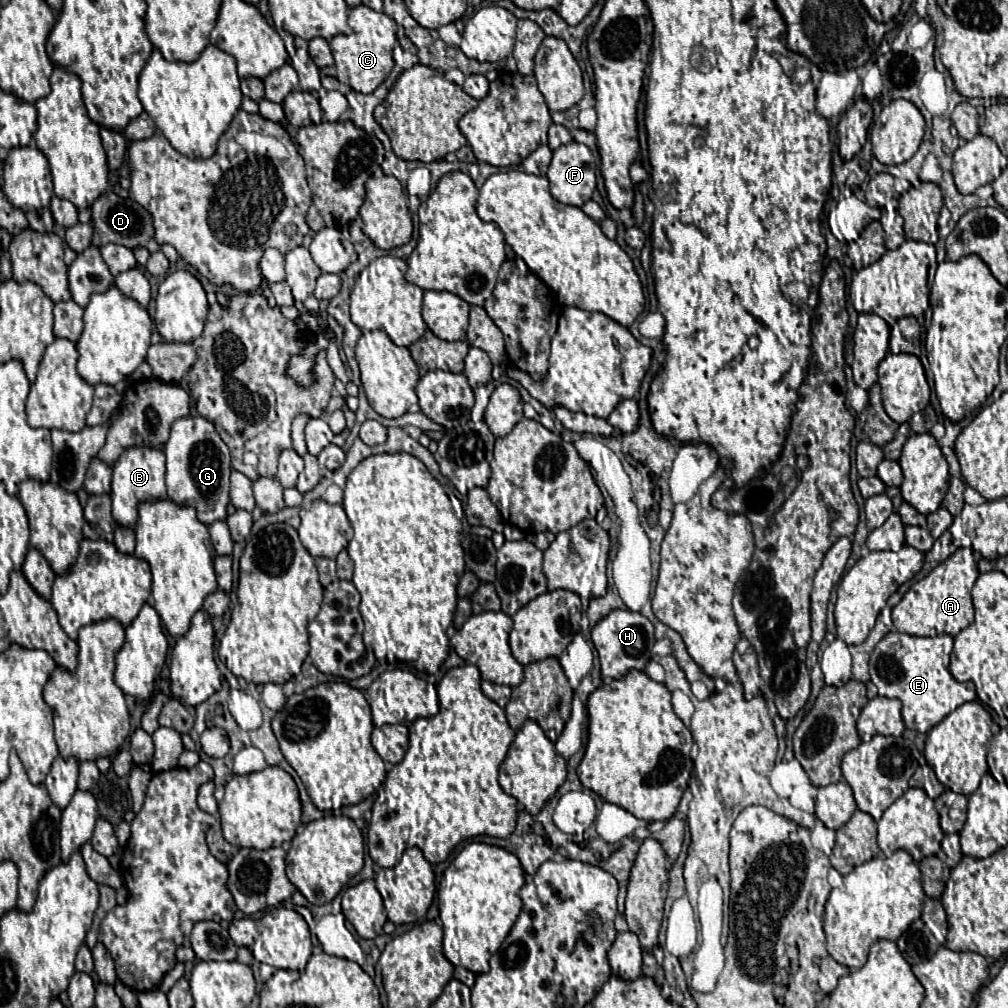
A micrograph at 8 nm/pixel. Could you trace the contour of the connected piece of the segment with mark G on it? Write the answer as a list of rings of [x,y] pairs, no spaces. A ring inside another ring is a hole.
[[[183,417],[171,427],[171,437],[165,445],[167,455],[167,493],[173,503],[193,507],[201,523],[211,525],[227,517],[229,505],[229,475],[231,453],[221,441],[211,421],[203,417]]]

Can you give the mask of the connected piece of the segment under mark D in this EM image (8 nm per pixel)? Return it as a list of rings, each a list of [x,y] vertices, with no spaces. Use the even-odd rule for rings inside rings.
[[[113,191],[103,193],[91,205],[91,223],[93,223],[91,245],[99,247],[99,249],[107,243],[117,243],[117,245],[123,245],[129,249],[137,249],[137,247],[145,247],[149,243],[149,239],[153,239],[153,235],[155,235],[155,227],[153,227],[153,219],[149,215],[149,211],[145,211],[139,203],[135,203],[131,199],[121,199]]]

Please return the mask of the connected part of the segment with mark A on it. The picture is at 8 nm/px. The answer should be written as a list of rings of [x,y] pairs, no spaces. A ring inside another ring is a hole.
[[[957,549],[951,557],[939,563],[927,577],[911,585],[899,605],[893,607],[893,625],[907,635],[957,635],[961,629],[973,623],[971,587],[977,581],[979,569],[971,549]]]

